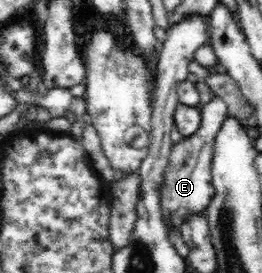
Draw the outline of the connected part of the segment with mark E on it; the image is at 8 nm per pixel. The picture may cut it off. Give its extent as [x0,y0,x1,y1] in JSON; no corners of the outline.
[159,95,228,229]

